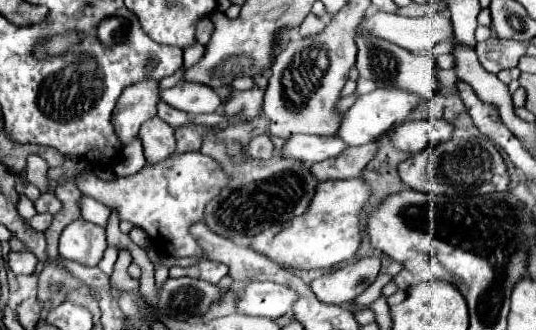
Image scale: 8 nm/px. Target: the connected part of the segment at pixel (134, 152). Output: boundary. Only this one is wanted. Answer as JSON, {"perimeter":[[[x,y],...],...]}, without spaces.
{"perimeter":[[[139,135],[123,147],[117,163],[115,163],[115,173],[117,177],[123,177],[123,175],[133,175],[137,171],[141,171],[145,165],[145,157],[143,157],[143,145],[141,145],[141,139]]]}

